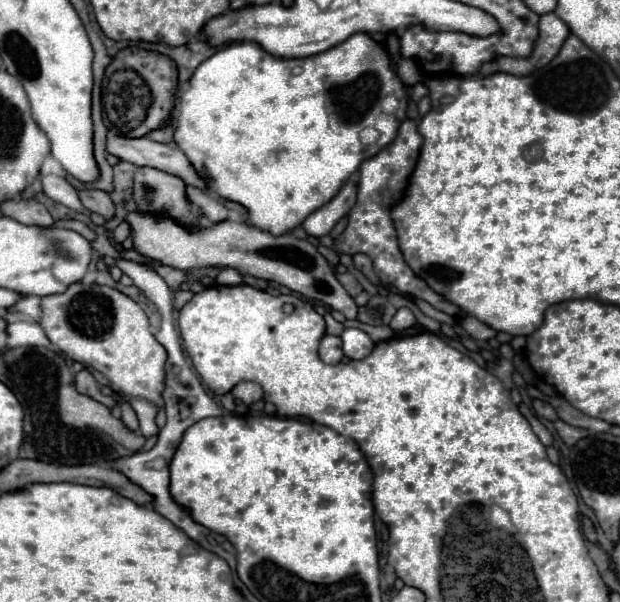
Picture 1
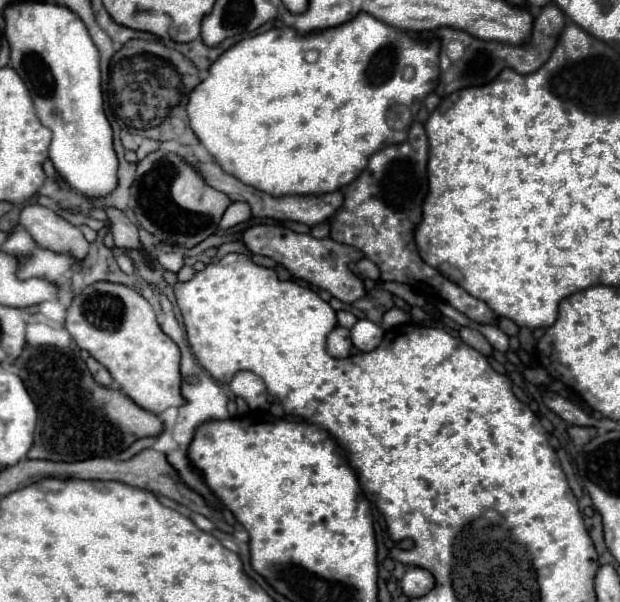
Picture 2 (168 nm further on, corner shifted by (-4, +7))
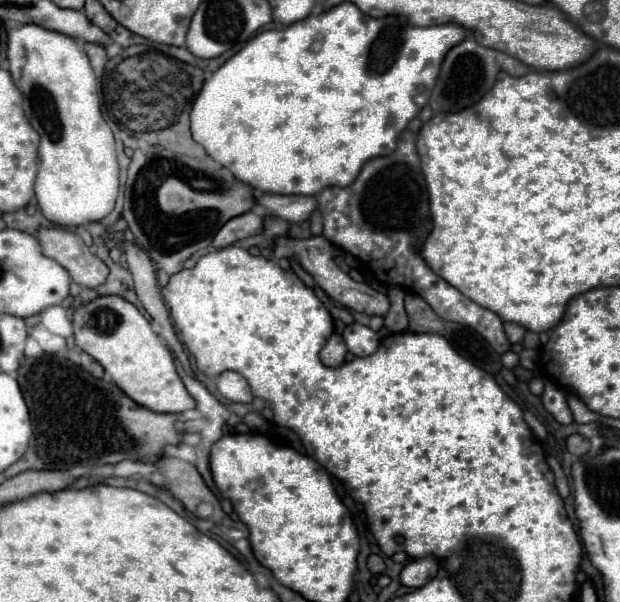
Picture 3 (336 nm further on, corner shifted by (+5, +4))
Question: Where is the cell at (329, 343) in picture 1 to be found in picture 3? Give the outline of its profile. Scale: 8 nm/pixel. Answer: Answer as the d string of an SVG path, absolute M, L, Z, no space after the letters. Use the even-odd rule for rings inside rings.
M331 335L331 339L327 341L327 345L323 347L321 351L321 361L323 365L327 367L339 367L343 361L345 361L345 355L347 355L347 345L343 341L341 335Z

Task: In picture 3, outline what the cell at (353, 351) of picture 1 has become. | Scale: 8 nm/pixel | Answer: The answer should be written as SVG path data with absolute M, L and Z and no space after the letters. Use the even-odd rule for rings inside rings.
M351 323L343 329L343 341L347 349L357 357L373 355L379 347L379 335L373 329L359 323Z

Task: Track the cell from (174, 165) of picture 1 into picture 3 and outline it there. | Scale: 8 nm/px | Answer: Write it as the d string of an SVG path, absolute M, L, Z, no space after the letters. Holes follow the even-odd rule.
M263 195L257 201L259 205L267 207L271 215L277 215L289 223L301 223L309 219L315 209L315 197L303 195Z

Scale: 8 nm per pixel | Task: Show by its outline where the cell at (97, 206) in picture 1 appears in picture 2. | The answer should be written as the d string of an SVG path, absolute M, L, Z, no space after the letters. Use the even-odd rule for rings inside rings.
M104 208L104 212L110 220L110 230L112 230L112 236L114 236L114 244L118 248L126 248L126 250L140 248L138 228L128 220L128 216L118 208Z

